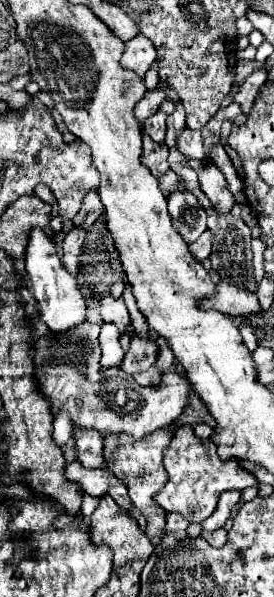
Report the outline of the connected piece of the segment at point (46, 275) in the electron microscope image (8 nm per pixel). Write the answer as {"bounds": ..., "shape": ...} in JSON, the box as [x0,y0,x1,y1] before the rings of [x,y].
{"bounds":[25,227,87,331],"shape":[[[39,227],[29,231],[27,247],[25,247],[25,269],[29,275],[29,285],[35,293],[35,299],[39,301],[39,317],[47,323],[51,331],[65,331],[71,329],[77,323],[83,323],[87,319],[85,315],[85,301],[77,287],[77,281],[67,273],[63,263],[57,257],[53,241],[47,237],[47,233]]]}

